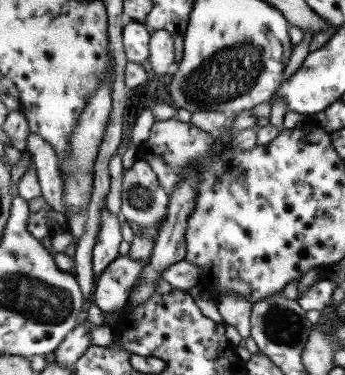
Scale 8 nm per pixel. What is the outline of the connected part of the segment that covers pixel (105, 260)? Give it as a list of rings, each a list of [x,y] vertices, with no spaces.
[[[107,206],[101,214],[100,230],[97,236],[97,243],[93,252],[94,274],[98,278],[104,271],[119,257],[119,245],[123,241],[121,219],[115,215]]]

